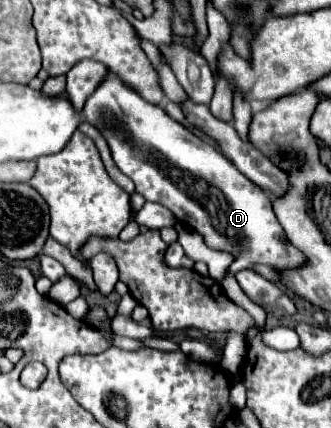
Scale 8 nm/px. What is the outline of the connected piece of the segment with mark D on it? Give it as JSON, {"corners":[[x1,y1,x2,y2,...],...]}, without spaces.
{"corners":[[111,73,97,87,97,91,87,99,83,113,85,113,85,119,103,133,103,137,107,139,111,147,117,167,135,183,137,193,141,193,147,201,165,205,181,225,193,227,197,233,201,233,205,245,211,245,213,249,227,251,233,255,233,263,226,275,233,275,231,269,235,269,237,273,241,269,247,269,259,263,279,271,299,269,307,263,307,257,303,257,303,253,297,251,287,241,283,227,279,225,273,213,271,197,263,193,263,189,247,181,247,177,243,177,243,173,239,173,239,169,235,169,235,165,231,165,227,157,215,151,207,141,201,141,181,123,173,121,161,107,147,103,133,89,127,89,123,81,115,77,115,73]]}

